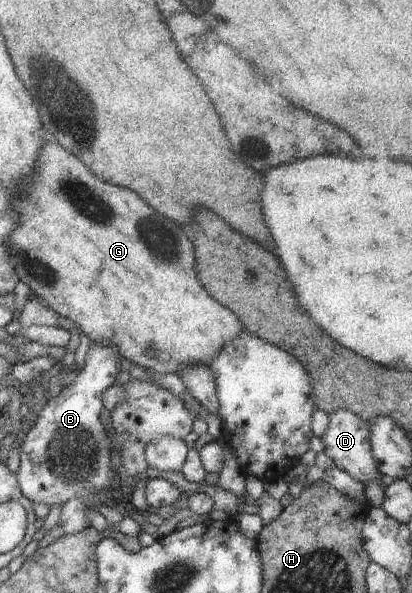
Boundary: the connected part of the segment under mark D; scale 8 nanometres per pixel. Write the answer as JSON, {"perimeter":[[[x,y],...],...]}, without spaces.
{"perimeter":[[[349,410],[330,413],[328,417],[328,428],[320,438],[324,444],[324,454],[332,460],[334,466],[348,473],[355,481],[370,482],[370,480],[386,481],[385,478],[378,472],[376,463],[372,458],[370,450],[369,428],[367,424],[352,414]]]}

